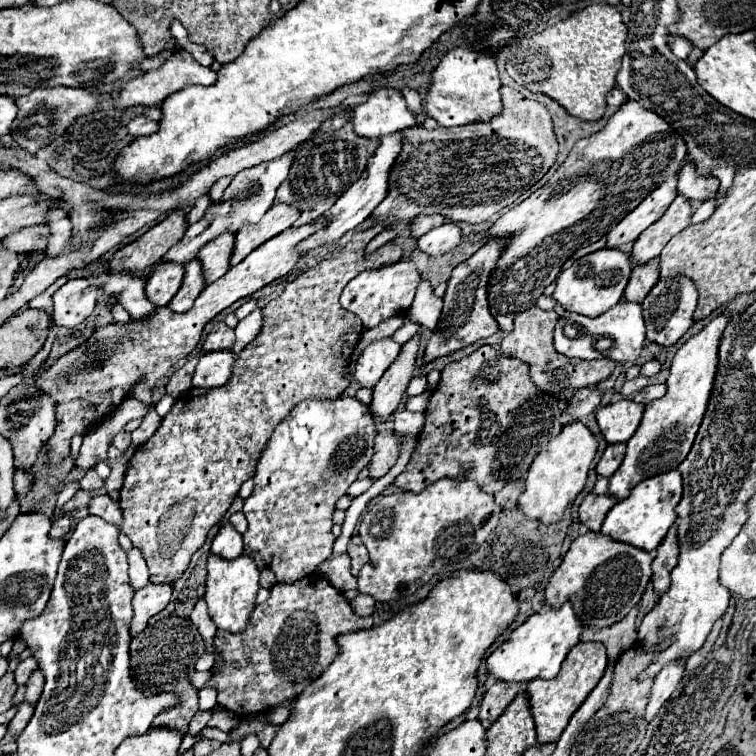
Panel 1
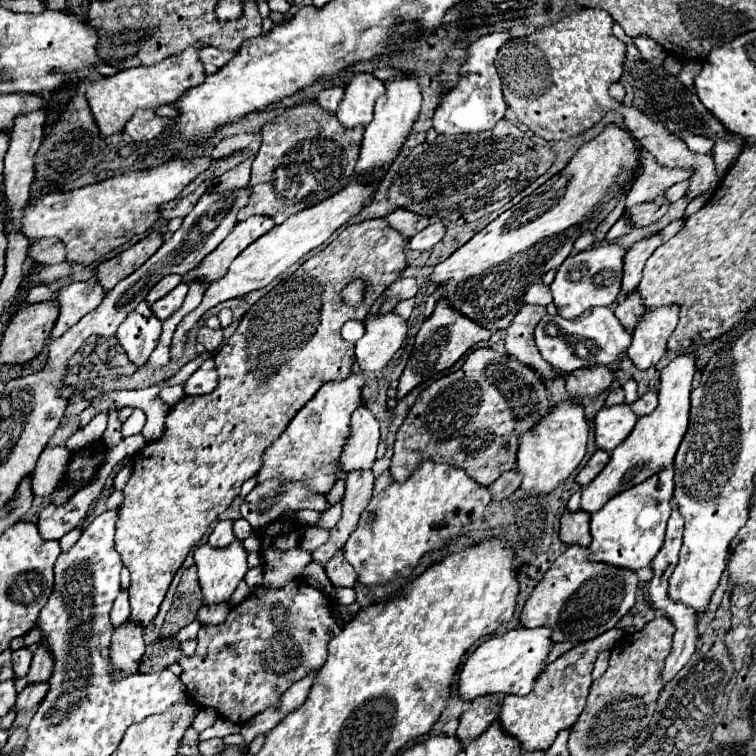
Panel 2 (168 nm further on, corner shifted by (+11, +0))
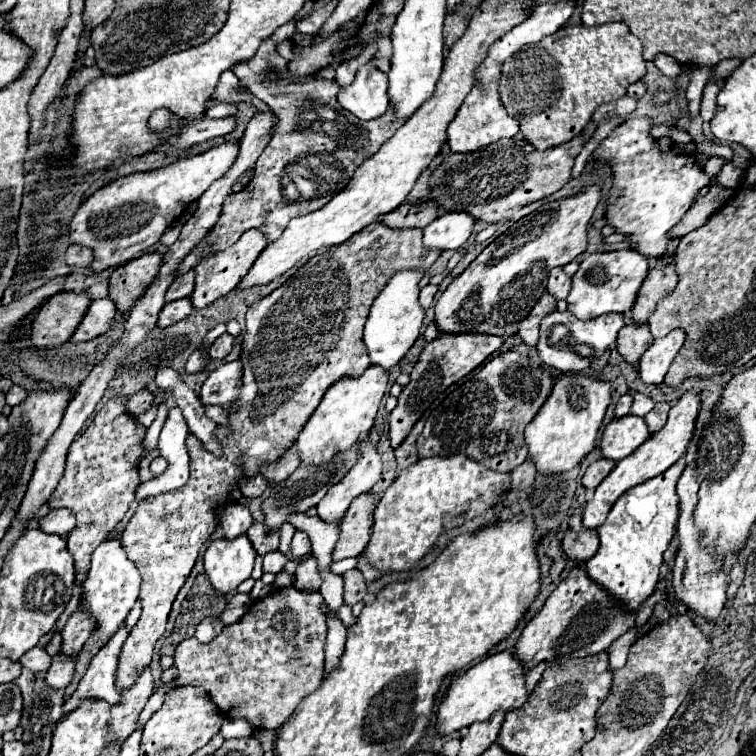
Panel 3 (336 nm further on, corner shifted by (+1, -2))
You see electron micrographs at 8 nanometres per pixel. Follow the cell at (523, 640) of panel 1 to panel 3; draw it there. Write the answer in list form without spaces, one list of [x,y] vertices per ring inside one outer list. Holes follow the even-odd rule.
[[[498,652],[494,656],[488,656],[480,664],[472,666],[470,670],[454,678],[452,684],[448,686],[436,712],[436,736],[448,736],[474,722],[484,722],[498,710],[510,712],[522,708],[524,702],[528,700],[524,678],[526,672],[522,670],[522,664],[514,658],[512,652]]]

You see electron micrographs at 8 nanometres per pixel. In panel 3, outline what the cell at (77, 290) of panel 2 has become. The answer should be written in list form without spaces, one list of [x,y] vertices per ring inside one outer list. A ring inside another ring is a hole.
[[[110,298],[94,300],[70,342],[88,342],[106,334],[112,328],[112,322],[116,316],[118,316],[118,310]]]

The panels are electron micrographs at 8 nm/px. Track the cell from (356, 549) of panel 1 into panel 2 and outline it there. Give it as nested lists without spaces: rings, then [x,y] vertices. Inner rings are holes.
[[[342,550],[336,552],[336,556],[324,568],[326,568],[326,574],[334,586],[350,586],[352,588],[356,584],[356,572],[354,572],[352,564],[348,564],[344,560]]]

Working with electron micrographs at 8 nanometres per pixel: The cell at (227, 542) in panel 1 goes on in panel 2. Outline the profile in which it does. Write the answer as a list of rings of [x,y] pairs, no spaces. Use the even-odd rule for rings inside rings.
[[[222,520],[216,524],[216,528],[212,530],[210,538],[208,538],[208,544],[214,546],[214,548],[220,548],[220,546],[228,546],[236,540],[234,532],[232,532],[232,520]]]

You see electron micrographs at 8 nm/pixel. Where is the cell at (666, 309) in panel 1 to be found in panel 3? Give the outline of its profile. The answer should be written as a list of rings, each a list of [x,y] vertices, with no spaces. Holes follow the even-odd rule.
[[[674,330],[670,334],[666,334],[664,338],[658,338],[642,356],[638,372],[640,378],[646,384],[660,384],[674,360],[674,356],[678,354],[678,350],[684,344],[684,330]]]

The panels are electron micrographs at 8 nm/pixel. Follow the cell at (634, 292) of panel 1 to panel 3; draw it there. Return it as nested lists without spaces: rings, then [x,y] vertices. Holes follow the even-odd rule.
[[[630,324],[626,328],[620,330],[618,334],[618,342],[616,342],[616,350],[620,352],[620,356],[628,362],[628,364],[638,364],[638,360],[642,358],[642,354],[648,350],[648,346],[654,342],[648,326],[636,326]]]

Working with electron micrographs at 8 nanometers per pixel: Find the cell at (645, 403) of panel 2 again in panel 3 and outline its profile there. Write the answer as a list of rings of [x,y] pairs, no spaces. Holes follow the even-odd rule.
[[[660,402],[656,404],[648,414],[646,414],[646,424],[650,428],[650,432],[658,432],[664,424],[666,424],[666,416],[668,416],[668,410],[670,410],[670,404],[668,402]]]

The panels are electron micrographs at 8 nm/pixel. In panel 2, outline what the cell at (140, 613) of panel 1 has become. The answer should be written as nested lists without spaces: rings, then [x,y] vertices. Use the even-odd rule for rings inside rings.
[[[128,618],[120,628],[114,630],[112,636],[112,648],[110,658],[116,670],[124,674],[138,672],[138,660],[144,654],[144,640],[142,640],[142,628],[136,628],[132,620]]]

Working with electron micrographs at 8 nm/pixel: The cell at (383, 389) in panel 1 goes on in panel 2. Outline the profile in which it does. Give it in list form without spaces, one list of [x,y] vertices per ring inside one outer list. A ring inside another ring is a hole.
[[[360,406],[352,414],[352,430],[350,438],[346,440],[344,452],[340,456],[342,462],[342,472],[350,470],[360,470],[360,468],[372,468],[376,460],[376,446],[378,446],[378,420],[374,414],[366,408]]]

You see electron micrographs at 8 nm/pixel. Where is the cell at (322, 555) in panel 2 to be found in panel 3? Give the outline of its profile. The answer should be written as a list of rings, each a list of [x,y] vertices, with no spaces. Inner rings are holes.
[[[362,494],[348,508],[346,516],[340,522],[340,538],[332,552],[334,562],[362,554],[366,542],[370,540],[372,502],[374,500],[370,498],[370,494]]]

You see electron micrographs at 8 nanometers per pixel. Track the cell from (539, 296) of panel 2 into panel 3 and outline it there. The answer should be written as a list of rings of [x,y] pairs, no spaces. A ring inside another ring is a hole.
[[[554,268],[550,272],[550,278],[548,278],[548,292],[556,298],[556,300],[564,300],[570,292],[570,286],[572,286],[572,278],[564,274],[562,268]]]

